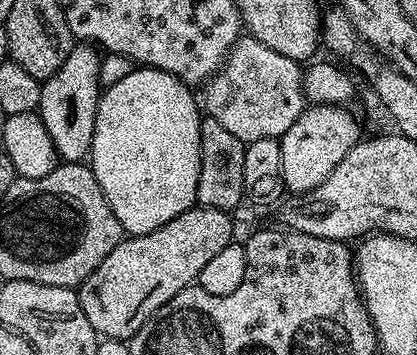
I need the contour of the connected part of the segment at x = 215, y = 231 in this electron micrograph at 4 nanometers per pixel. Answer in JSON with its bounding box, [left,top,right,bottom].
[78,207,233,339]

